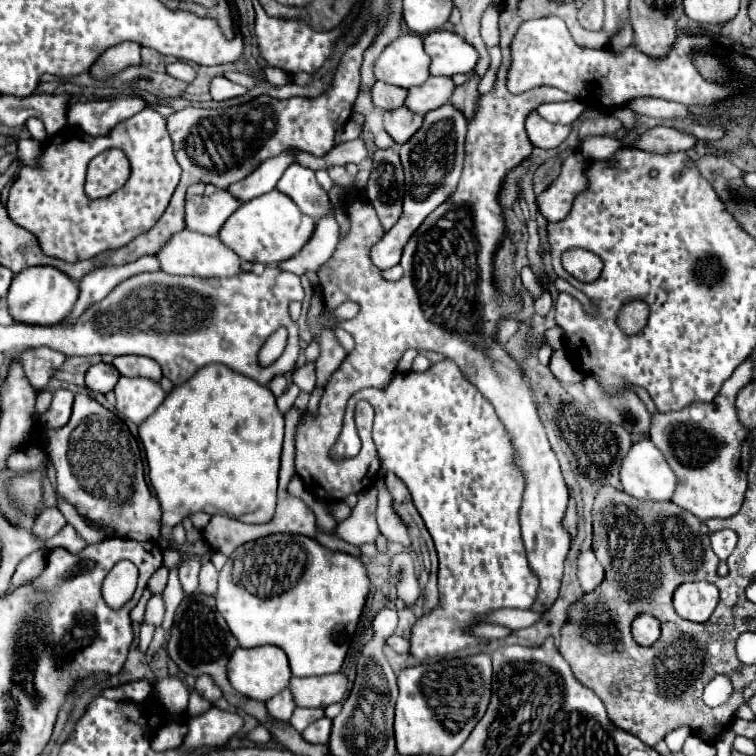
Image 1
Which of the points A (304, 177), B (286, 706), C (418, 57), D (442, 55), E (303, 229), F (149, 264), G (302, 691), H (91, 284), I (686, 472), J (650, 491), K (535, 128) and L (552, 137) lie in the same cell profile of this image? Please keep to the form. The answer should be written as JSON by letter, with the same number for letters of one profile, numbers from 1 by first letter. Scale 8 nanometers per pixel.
{"A":1,"B":2,"C":3,"D":4,"E":5,"F":6,"G":7,"H":6,"I":8,"J":9,"K":10,"L":10}

